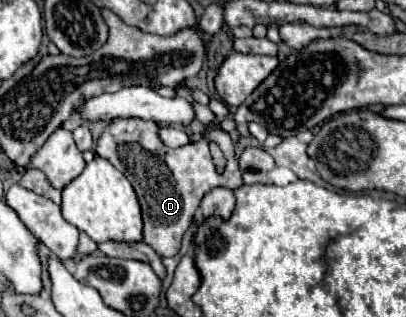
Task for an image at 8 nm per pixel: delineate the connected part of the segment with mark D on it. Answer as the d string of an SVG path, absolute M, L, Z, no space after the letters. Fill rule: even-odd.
M141 118L113 120L97 140L95 152L109 160L135 188L143 212L143 242L161 256L175 256L181 248L183 234L191 228L193 216L201 198L213 188L225 186L235 190L243 186L239 158L231 148L231 138L219 128L209 128L201 142L191 142L181 148L169 148L159 138L159 124ZM209 140L215 140L225 156L225 170L219 174L209 152Z

